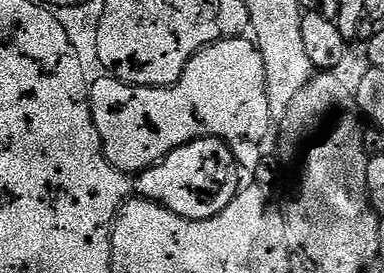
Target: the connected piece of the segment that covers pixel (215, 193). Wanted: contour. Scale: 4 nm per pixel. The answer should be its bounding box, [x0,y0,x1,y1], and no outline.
[134,139,243,220]

